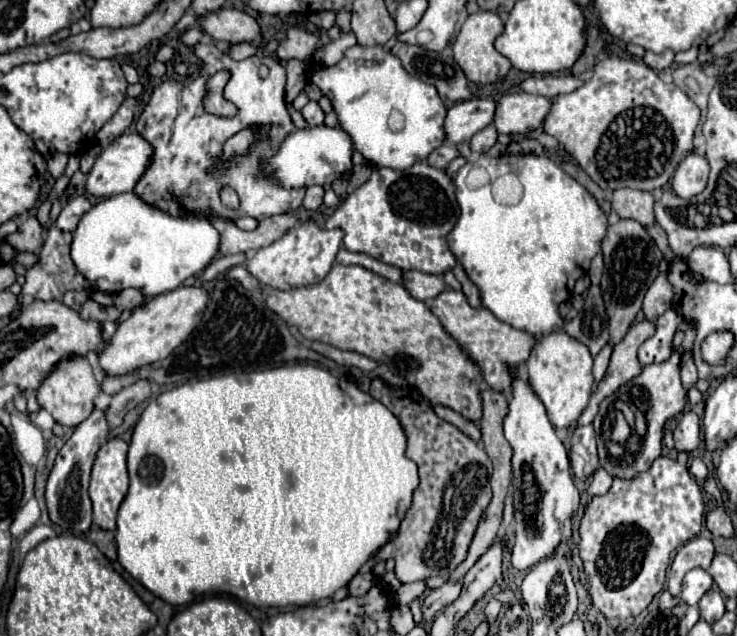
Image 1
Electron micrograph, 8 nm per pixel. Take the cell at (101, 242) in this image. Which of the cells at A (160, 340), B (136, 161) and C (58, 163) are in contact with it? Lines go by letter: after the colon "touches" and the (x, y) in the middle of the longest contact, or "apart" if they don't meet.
A: touches (165, 292)
B: touches (119, 193)
C: apart

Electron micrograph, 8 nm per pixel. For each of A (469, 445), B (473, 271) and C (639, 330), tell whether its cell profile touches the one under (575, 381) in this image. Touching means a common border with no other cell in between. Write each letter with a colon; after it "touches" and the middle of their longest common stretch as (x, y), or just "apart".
A: apart
B: touches (549, 332)
C: touches (586, 405)

